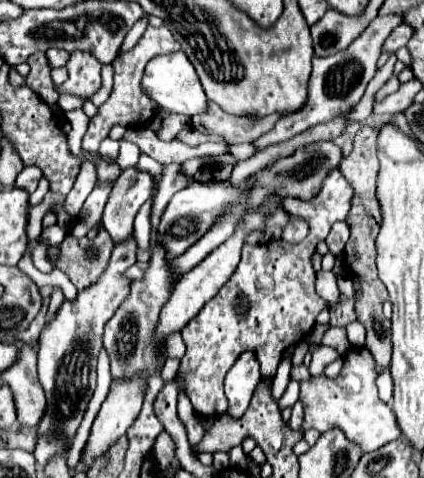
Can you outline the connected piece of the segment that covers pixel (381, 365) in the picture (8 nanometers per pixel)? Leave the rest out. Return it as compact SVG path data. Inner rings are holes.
M370 126L360 128L360 132L356 132L354 136L354 150L350 152L350 156L344 158L338 170L354 188L352 208L346 218L352 234L344 250L344 260L356 282L356 314L368 332L366 348L376 360L376 374L382 374L390 366L392 338L390 338L390 320L384 318L382 314L382 302L388 298L388 290L378 280L378 270L376 270L376 234L380 230L380 206L376 200L376 174L378 174L376 134L378 134L378 128L370 128Z

